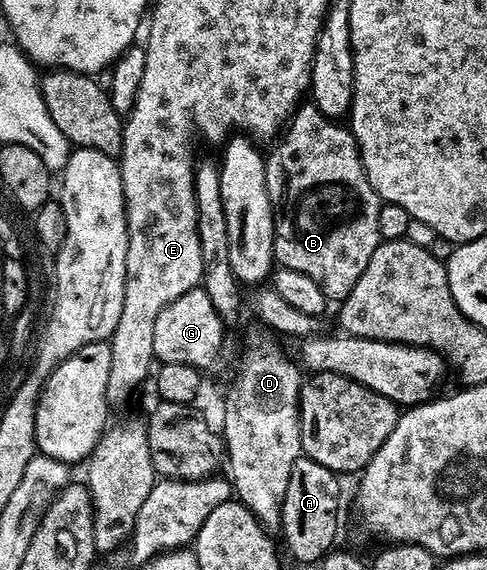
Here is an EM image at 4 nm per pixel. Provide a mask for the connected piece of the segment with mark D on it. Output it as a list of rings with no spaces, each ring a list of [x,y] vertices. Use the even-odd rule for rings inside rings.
[[[260,339],[244,351],[240,359],[240,368],[236,371],[236,380],[228,387],[228,396],[224,399],[224,427],[222,438],[226,452],[227,478],[232,484],[235,498],[254,513],[256,519],[267,527],[269,532],[280,531],[282,501],[286,501],[286,485],[290,485],[290,473],[300,458],[300,385],[301,368],[275,343],[277,340]]]

